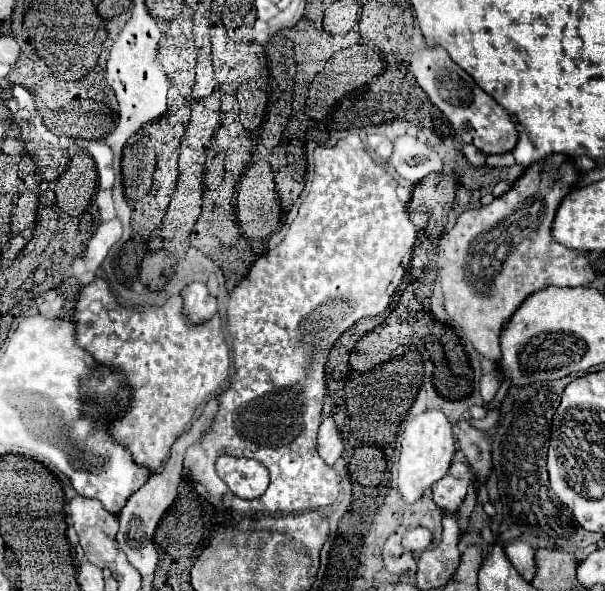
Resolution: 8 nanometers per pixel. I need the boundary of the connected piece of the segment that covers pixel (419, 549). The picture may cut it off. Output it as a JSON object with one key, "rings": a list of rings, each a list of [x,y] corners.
{"rings":[[[417,527],[403,535],[403,547],[411,553],[423,553],[431,543],[431,533],[425,527]]]}

